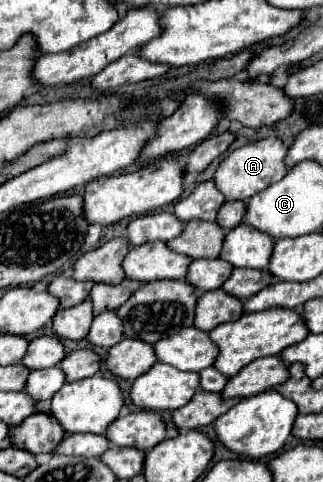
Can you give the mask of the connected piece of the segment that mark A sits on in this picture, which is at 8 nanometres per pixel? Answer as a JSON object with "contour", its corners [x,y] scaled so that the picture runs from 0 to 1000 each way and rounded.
{"contour":[[[836,282],[836,286],[817,286],[817,290],[799,290],[799,295],[780,295],[780,299],[762,299],[749,307],[731,307],[669,353],[663,361],[663,378],[675,386],[675,394],[700,407],[700,415],[749,415],[749,419],[768,419],[786,402],[811,398],[817,390],[830,390],[836,382],[873,373],[885,365],[885,340],[879,340],[879,328],[885,328],[885,315],[892,315],[892,303],[854,286],[854,282]]]}

